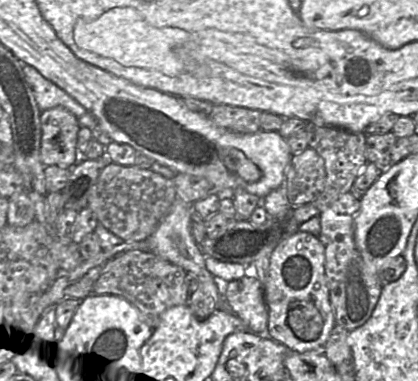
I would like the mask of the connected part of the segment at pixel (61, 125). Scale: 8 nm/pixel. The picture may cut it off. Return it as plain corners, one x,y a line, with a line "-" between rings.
57,106
41,111
41,161
45,167
58,166
71,169
80,160
77,149
77,137
80,125
77,118
66,108

